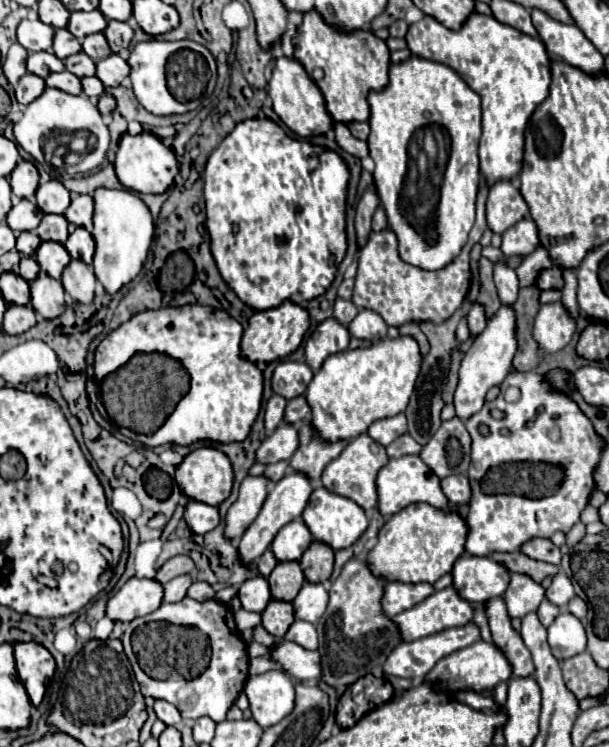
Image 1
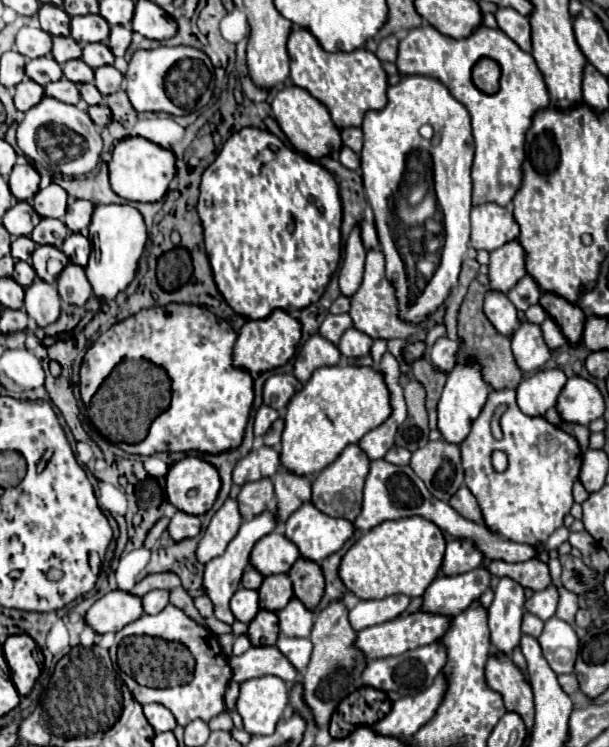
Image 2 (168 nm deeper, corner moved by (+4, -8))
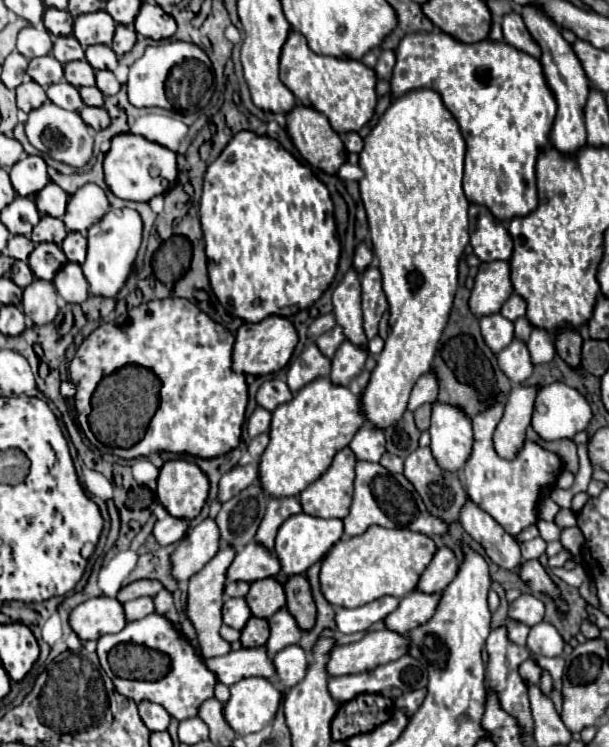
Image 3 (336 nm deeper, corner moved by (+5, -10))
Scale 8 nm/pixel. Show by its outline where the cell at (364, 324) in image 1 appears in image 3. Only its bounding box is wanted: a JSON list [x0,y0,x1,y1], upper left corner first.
[331,340,365,386]

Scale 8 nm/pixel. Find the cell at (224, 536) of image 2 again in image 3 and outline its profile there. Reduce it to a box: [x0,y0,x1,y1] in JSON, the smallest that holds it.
[171,518,219,590]

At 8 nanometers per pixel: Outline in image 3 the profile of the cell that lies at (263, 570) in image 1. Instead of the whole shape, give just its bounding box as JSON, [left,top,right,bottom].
[223,582,249,598]

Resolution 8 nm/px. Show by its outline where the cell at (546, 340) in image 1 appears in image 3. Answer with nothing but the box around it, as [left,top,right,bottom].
[497,340,533,384]

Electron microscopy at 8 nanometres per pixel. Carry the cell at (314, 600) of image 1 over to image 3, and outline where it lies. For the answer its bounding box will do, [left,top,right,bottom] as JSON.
[265,608,301,658]

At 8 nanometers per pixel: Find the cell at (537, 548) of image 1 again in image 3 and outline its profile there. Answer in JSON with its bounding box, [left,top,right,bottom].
[343,462,447,536]

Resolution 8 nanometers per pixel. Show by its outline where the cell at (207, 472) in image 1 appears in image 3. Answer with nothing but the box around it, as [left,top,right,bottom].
[157,460,207,520]

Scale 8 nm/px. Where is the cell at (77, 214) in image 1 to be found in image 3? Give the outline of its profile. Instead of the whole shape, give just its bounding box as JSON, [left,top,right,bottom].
[61,184,109,237]

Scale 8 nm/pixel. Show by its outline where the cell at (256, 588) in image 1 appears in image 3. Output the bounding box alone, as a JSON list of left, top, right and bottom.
[223,598,251,630]

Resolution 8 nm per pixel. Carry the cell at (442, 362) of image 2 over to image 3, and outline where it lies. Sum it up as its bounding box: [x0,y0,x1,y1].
[407,372,439,410]

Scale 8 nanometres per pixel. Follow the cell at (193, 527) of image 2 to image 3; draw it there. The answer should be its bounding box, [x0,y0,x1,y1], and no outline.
[153,516,187,546]

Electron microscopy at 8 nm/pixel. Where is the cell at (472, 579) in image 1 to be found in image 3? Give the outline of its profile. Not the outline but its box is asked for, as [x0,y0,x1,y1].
[385,590,439,634]

